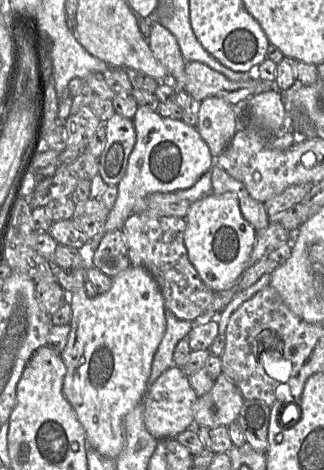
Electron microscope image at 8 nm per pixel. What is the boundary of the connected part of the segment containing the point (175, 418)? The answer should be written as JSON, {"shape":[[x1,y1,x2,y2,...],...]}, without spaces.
{"shape":[[168,368,144,396,143,418,146,428,156,439,176,438,194,424,194,405,197,398,190,385,189,376,182,368]]}

